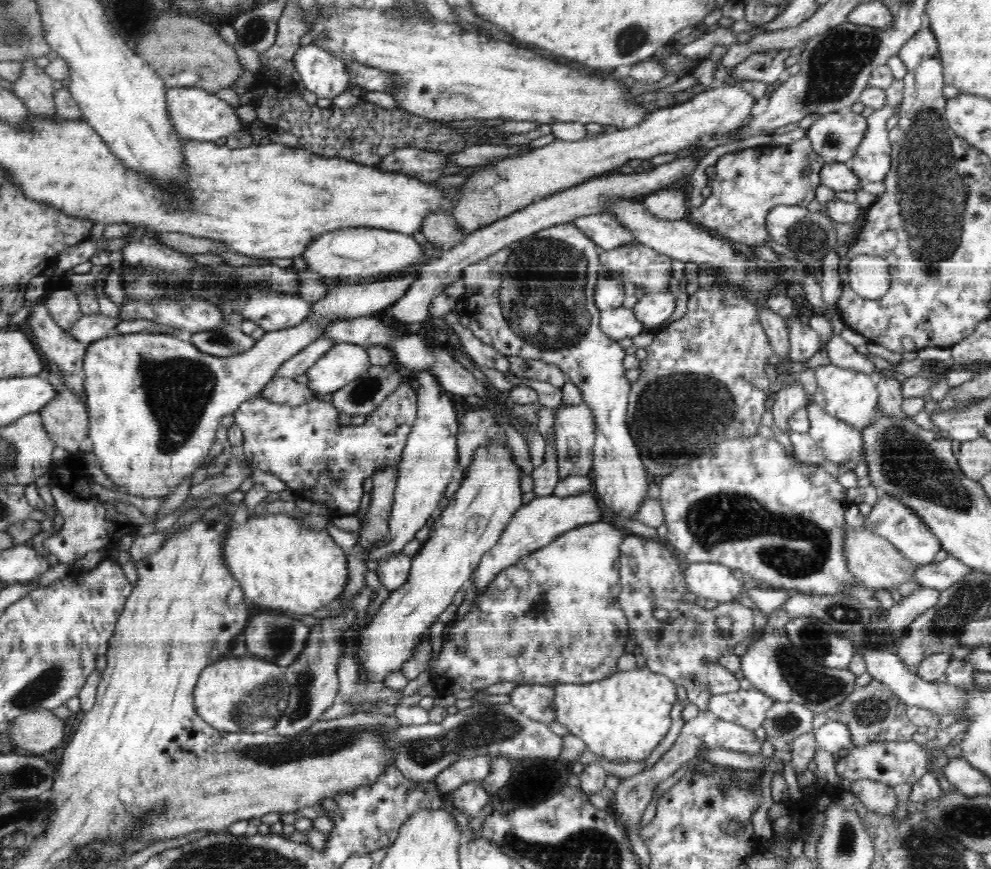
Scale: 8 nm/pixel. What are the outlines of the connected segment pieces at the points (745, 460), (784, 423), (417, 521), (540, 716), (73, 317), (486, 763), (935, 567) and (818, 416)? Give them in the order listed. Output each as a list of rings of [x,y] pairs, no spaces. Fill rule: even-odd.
[[[750,436],[748,438],[734,438],[724,440],[712,448],[706,448],[700,452],[697,458],[684,463],[672,472],[657,480],[660,487],[660,507],[664,514],[663,523],[667,526],[665,544],[678,551],[681,559],[690,563],[719,563],[730,569],[740,569],[743,574],[759,582],[765,588],[786,588],[786,590],[797,590],[800,593],[846,593],[846,586],[850,584],[861,584],[848,569],[847,560],[844,554],[844,538],[846,536],[846,523],[844,513],[851,506],[848,501],[847,490],[839,484],[828,472],[828,468],[809,463],[800,463],[793,456],[788,454],[786,448],[772,439],[765,439],[762,436]]]
[[[795,375],[797,381],[791,383],[783,383],[779,391],[775,392],[775,403],[773,404],[773,418],[774,424],[778,426],[784,433],[790,434],[790,429],[788,429],[788,418],[790,415],[799,408],[805,407],[808,398],[810,397],[805,391],[804,386],[798,380],[797,375]]]
[[[418,372],[413,375],[417,391],[417,415],[402,452],[398,466],[394,504],[388,519],[390,539],[387,545],[370,551],[370,561],[380,561],[398,556],[402,548],[411,540],[438,508],[444,498],[446,488],[452,482],[452,474],[459,469],[459,449],[457,435],[459,419],[452,402],[431,372]]]
[[[522,684],[518,685],[509,695],[510,704],[528,718],[546,724],[555,721],[553,686]]]
[[[56,289],[44,296],[49,315],[57,325],[70,333],[70,328],[82,318],[82,311],[77,301],[77,294],[67,289]]]
[[[496,755],[475,756],[454,762],[435,778],[437,788],[440,792],[448,793],[456,790],[464,781],[484,780],[490,772],[492,758],[496,758]]]
[[[949,556],[938,564],[931,563],[918,566],[915,571],[915,581],[922,587],[943,591],[950,588],[952,584],[966,579],[971,574],[971,570],[954,556]]]
[[[815,402],[805,409],[810,421],[808,434],[823,451],[826,461],[855,471],[865,456],[861,432],[828,414]]]

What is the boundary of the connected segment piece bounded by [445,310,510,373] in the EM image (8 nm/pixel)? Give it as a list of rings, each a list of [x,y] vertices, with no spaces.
[[[456,310],[448,312],[445,322],[452,326],[453,332],[460,339],[463,352],[480,367],[494,368],[503,373],[510,371],[509,357],[476,338],[469,327],[464,327],[460,323],[460,316]]]

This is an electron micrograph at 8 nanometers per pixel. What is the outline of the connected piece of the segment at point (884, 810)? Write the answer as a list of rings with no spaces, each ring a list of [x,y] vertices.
[[[862,778],[852,782],[849,790],[864,803],[868,810],[876,814],[890,816],[896,812],[896,804],[898,804],[896,793],[892,786],[885,782]]]

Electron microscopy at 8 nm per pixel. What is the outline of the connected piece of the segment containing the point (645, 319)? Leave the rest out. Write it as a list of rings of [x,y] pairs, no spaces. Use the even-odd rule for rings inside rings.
[[[648,292],[633,306],[636,320],[639,320],[646,330],[655,331],[666,322],[676,306],[675,294],[666,292]]]

